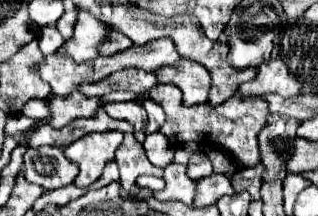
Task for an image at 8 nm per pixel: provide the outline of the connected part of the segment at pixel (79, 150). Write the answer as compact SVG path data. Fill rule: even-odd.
M104 131L104 133L84 135L82 139L64 147L64 153L68 155L68 159L78 163L80 167L80 173L74 185L88 187L90 183L94 183L102 175L104 165L114 161L114 155L120 143L122 143L120 131Z

